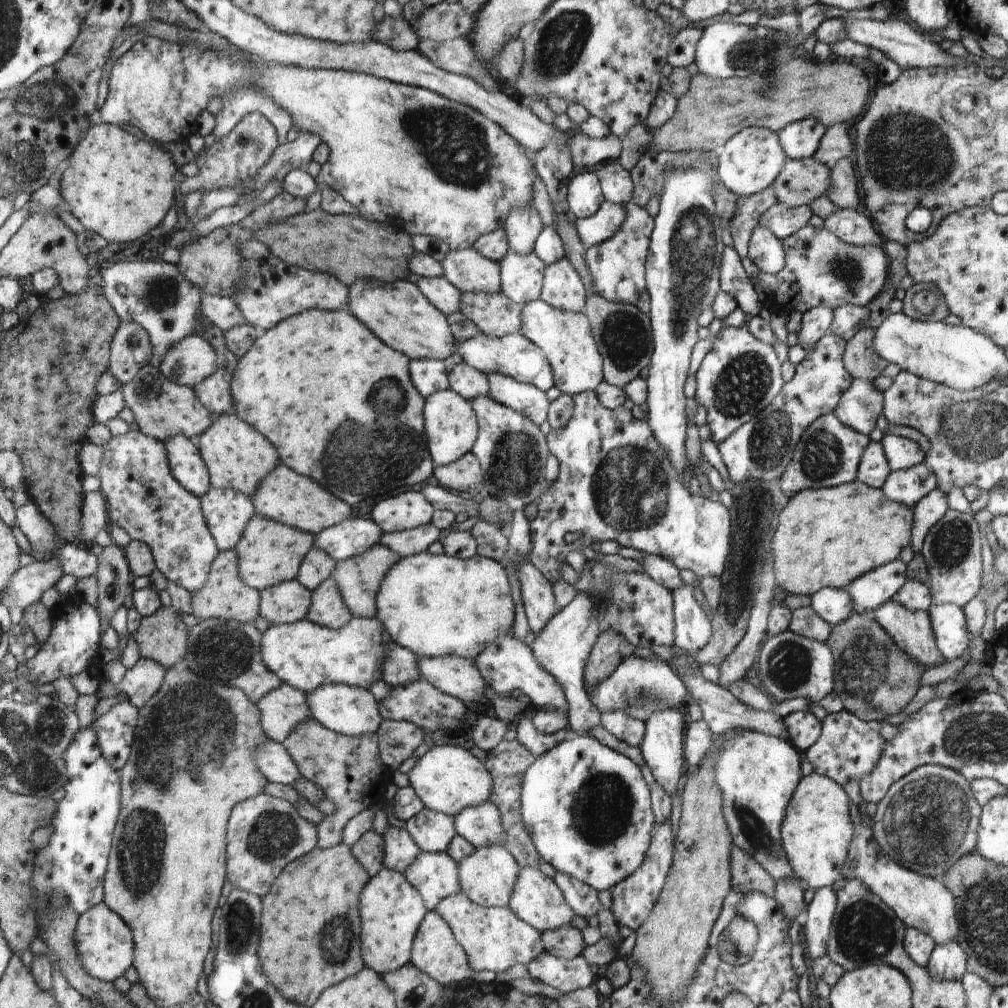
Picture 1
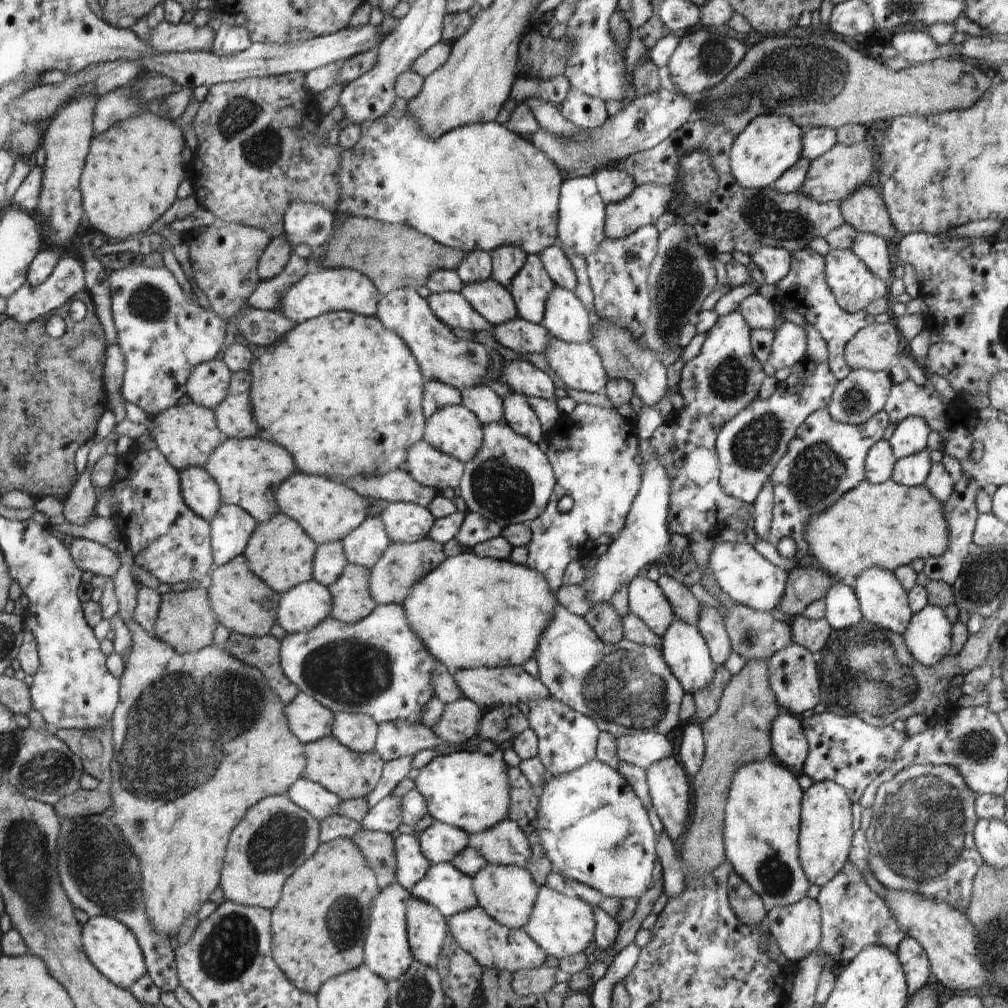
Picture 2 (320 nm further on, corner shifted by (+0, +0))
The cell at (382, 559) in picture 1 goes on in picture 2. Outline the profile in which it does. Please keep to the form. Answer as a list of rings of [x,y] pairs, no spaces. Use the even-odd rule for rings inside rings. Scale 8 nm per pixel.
[[[431,538],[422,539],[412,544],[390,542],[382,558],[370,569],[370,591],[378,605],[399,604],[411,595],[413,585],[420,583],[436,567],[446,561],[442,552],[442,543]]]

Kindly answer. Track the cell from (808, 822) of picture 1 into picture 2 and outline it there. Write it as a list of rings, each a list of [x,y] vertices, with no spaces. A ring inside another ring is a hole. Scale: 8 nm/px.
[[[834,781],[813,783],[804,792],[804,828],[799,828],[799,860],[812,884],[826,886],[847,864],[852,840],[852,808],[847,789]]]

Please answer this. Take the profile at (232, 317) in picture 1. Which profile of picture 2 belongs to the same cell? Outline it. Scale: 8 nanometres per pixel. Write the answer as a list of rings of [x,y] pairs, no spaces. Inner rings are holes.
[[[244,308],[239,318],[239,332],[252,345],[270,346],[296,326],[278,311]]]

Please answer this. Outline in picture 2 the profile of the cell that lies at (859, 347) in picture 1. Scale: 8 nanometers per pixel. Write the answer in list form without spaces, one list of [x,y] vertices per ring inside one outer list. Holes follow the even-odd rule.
[[[892,321],[870,323],[858,331],[845,346],[845,361],[851,369],[886,371],[898,354],[900,334]]]

